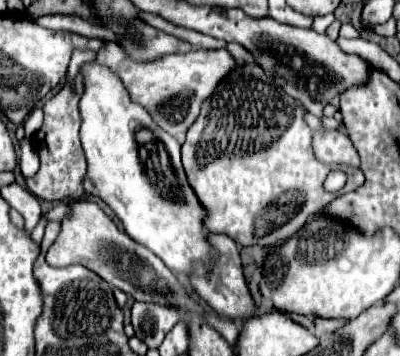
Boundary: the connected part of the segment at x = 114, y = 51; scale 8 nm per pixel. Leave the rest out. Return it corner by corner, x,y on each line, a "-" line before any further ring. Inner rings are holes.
107,42
107,48
97,54
95,62
107,66
113,74
117,74
119,80
125,84
131,100
141,104
157,122
157,126
175,138
187,132
187,128
199,116
203,100
209,98
215,86
219,84
219,78
223,78
227,70
235,66
235,60
225,48
221,50
203,48
187,54
167,54
153,62
135,62
115,42

